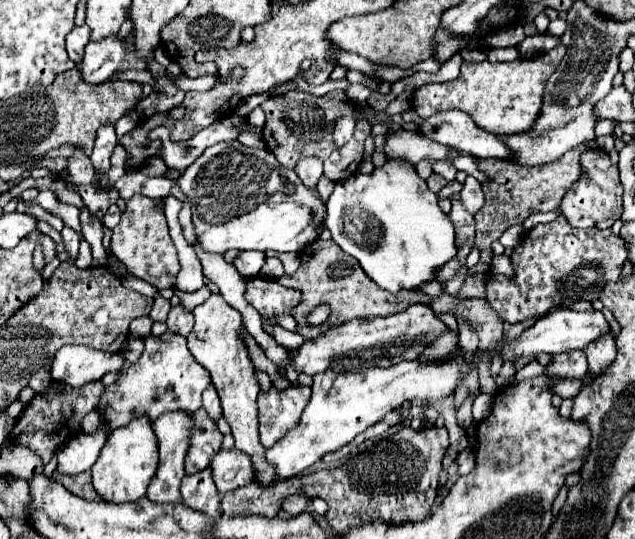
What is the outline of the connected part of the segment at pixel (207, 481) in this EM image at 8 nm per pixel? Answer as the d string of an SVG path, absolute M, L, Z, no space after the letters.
M204 469L194 475L186 475L182 479L182 503L188 505L194 511L204 513L206 517L212 517L212 521L218 521L222 517L220 507L220 493L212 481L212 469Z

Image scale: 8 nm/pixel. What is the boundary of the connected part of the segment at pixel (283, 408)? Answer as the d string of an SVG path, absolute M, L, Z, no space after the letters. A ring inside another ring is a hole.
M292 385L286 391L270 389L270 393L258 397L260 405L260 441L264 447L272 447L284 433L295 428L304 407L308 405L310 387Z

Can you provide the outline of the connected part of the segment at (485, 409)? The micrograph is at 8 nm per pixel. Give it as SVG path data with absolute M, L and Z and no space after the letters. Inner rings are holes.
M480 393L473 401L472 415L476 421L482 421L488 413L491 411L493 402L492 395L486 395L486 393Z

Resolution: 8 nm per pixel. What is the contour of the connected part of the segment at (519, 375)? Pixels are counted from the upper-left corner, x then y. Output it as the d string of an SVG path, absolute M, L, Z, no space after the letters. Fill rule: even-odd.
M536 359L528 363L524 368L517 371L515 374L515 382L520 382L525 379L531 379L541 375L545 370L545 366L541 365Z

